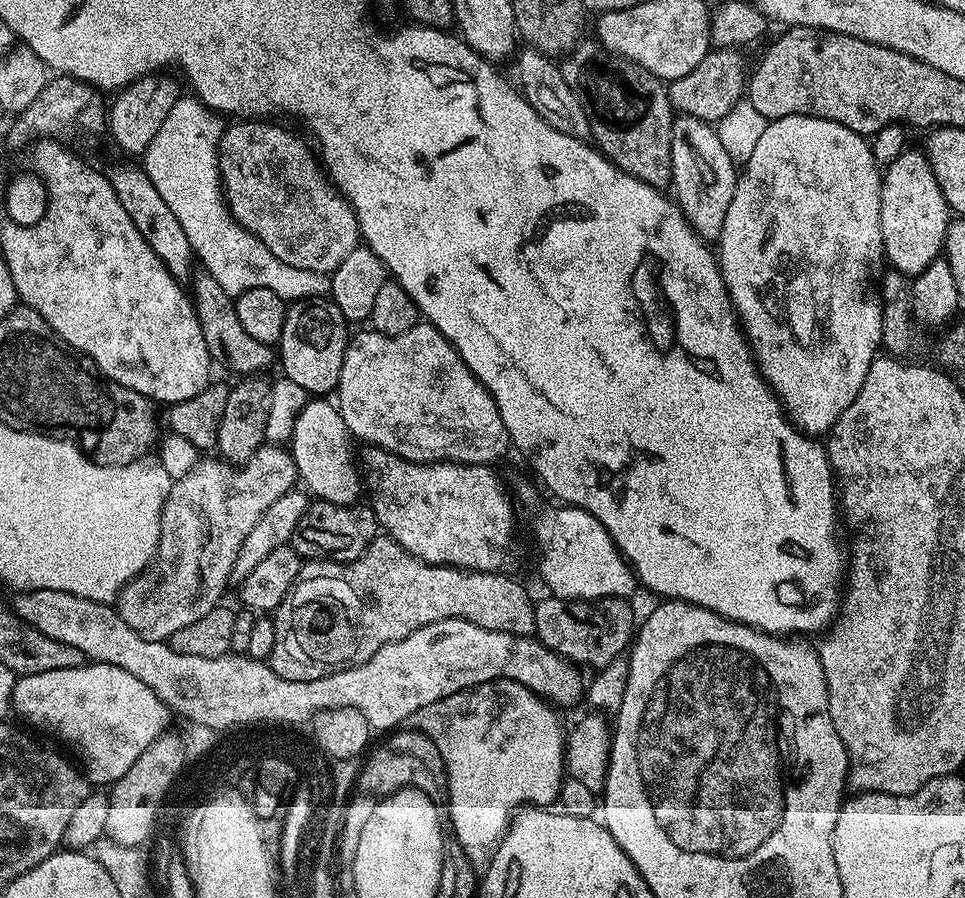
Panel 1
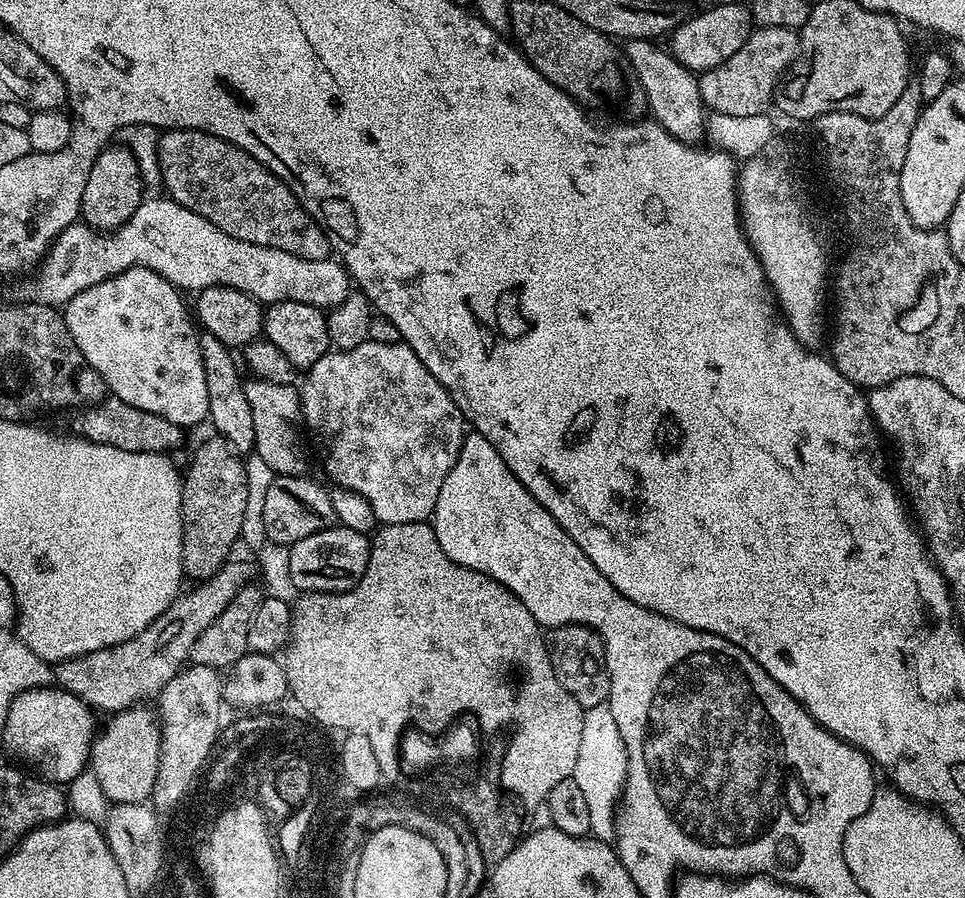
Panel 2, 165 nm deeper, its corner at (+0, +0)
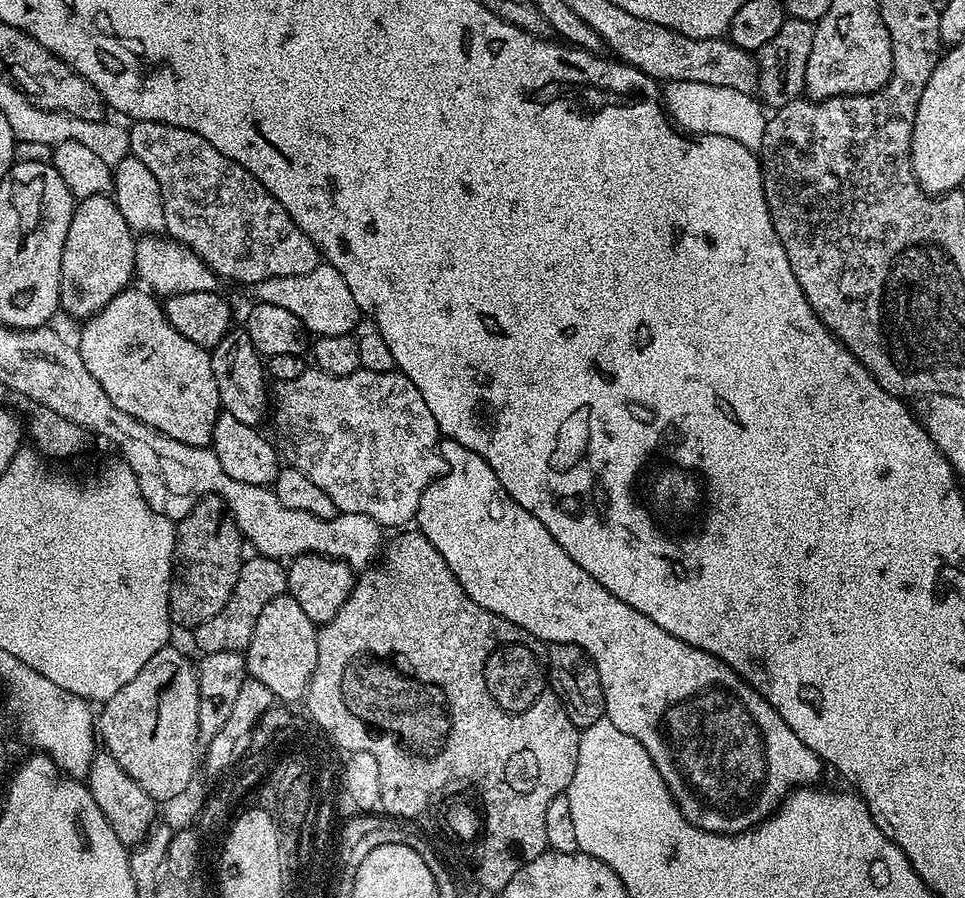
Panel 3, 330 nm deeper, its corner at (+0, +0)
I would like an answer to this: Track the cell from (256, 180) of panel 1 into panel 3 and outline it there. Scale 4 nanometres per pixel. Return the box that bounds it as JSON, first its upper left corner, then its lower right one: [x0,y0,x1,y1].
[128,120,322,286]

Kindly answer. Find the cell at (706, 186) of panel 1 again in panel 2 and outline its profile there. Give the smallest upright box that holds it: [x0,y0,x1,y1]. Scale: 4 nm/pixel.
[622,40,706,145]

